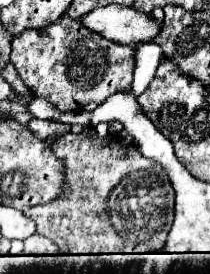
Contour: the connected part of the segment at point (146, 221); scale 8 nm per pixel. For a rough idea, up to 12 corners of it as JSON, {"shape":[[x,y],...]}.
{"shape":[[66,133],[60,197],[26,215],[60,253],[152,253],[174,221],[156,161]]}

